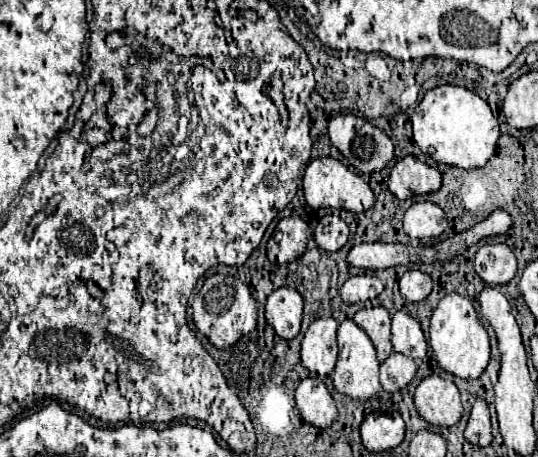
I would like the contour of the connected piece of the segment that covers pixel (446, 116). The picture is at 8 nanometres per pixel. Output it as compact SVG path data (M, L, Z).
M440 85L422 97L412 115L414 141L422 153L430 155L436 163L454 165L460 169L484 167L494 155L496 141L500 137L498 119L492 115L488 103L474 91L458 85Z

